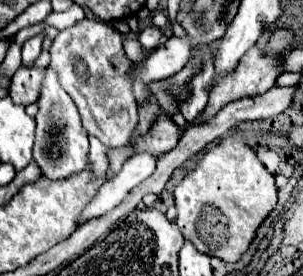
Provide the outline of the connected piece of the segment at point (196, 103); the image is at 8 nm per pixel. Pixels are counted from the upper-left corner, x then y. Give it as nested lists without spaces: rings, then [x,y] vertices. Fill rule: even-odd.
[[[206,63],[206,69],[202,69],[200,75],[192,79],[192,97],[188,97],[188,105],[184,105],[184,119],[192,123],[196,115],[200,115],[208,103],[208,93],[204,93],[204,85],[212,81],[214,77],[214,67],[212,63]]]

